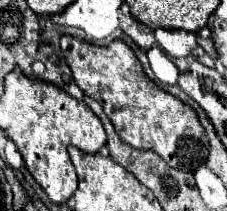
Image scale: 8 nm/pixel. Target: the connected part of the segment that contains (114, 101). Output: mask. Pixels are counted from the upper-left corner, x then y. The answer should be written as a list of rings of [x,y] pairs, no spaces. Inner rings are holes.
[[[63,35],[61,53],[79,89],[101,103],[121,141],[141,151],[155,151],[159,157],[169,161],[169,165],[183,171],[195,171],[205,163],[205,157],[209,155],[209,141],[197,113],[171,93],[159,89],[143,73],[139,59],[121,39],[101,47]]]

